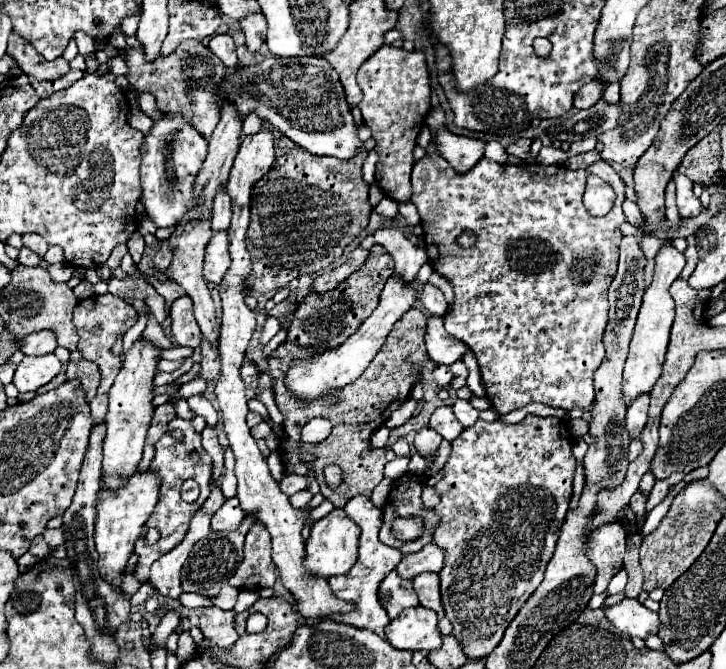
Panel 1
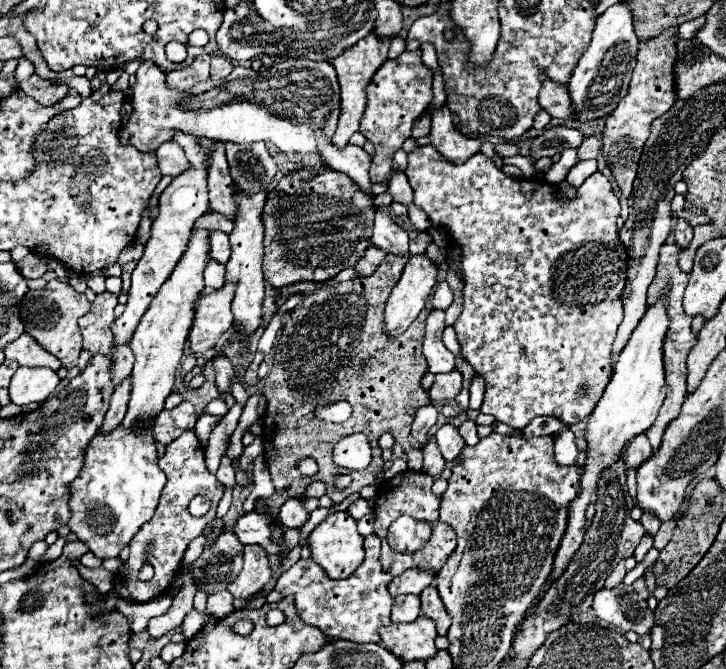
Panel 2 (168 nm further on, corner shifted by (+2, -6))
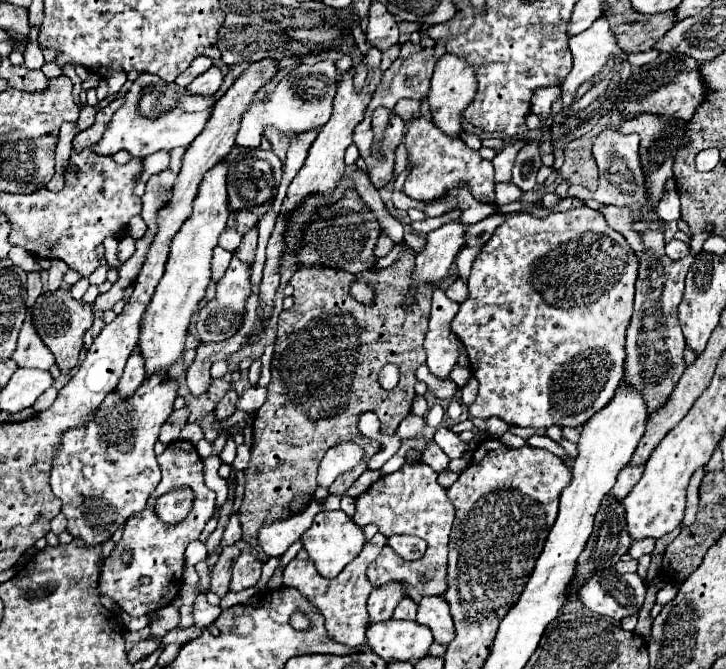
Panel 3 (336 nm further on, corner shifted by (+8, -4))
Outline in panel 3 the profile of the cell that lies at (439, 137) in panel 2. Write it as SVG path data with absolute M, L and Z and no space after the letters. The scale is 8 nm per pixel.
M445 54L435 66L429 96L427 96L427 102L431 106L433 124L447 136L453 136L453 138L461 136L461 132L463 132L461 114L467 108L467 104L471 104L473 98L475 98L475 70L473 70L473 66L453 54Z

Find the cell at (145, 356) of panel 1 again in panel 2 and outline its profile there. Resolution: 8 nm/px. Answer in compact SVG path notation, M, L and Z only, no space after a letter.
M197 230L195 234L191 234L185 254L177 262L175 270L165 280L165 284L159 288L157 296L153 298L149 310L145 312L145 316L141 318L133 334L133 340L129 346L135 354L135 368L131 372L133 390L129 398L129 408L121 422L125 428L143 428L151 424L157 418L157 414L163 410L165 398L171 394L171 388L175 382L175 370L181 364L185 342L193 326L195 306L205 288L203 270L207 268L211 260L209 236L211 236L209 230Z

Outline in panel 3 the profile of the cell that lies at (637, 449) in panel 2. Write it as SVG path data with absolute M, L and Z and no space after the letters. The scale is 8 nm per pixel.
M627 464L619 472L619 478L617 478L617 482L615 482L613 490L611 490L613 496L619 498L619 500L623 500L629 494L629 490L635 486L635 482L639 480L641 474L643 474L643 466L631 466L631 464Z

